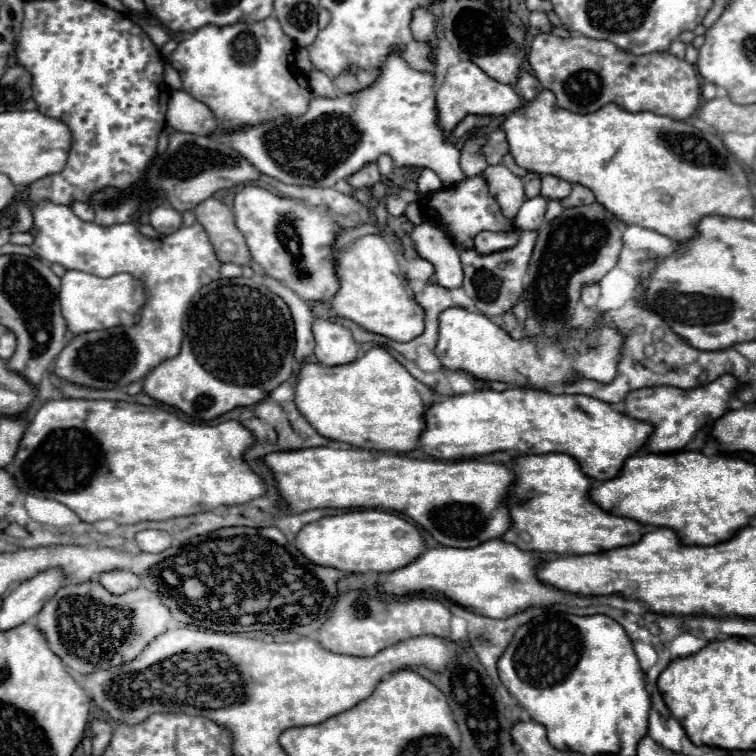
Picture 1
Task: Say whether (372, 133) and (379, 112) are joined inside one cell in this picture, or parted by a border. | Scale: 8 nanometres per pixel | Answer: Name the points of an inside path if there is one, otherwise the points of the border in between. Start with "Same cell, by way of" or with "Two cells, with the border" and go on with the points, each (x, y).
Same cell, by way of (372, 122)

